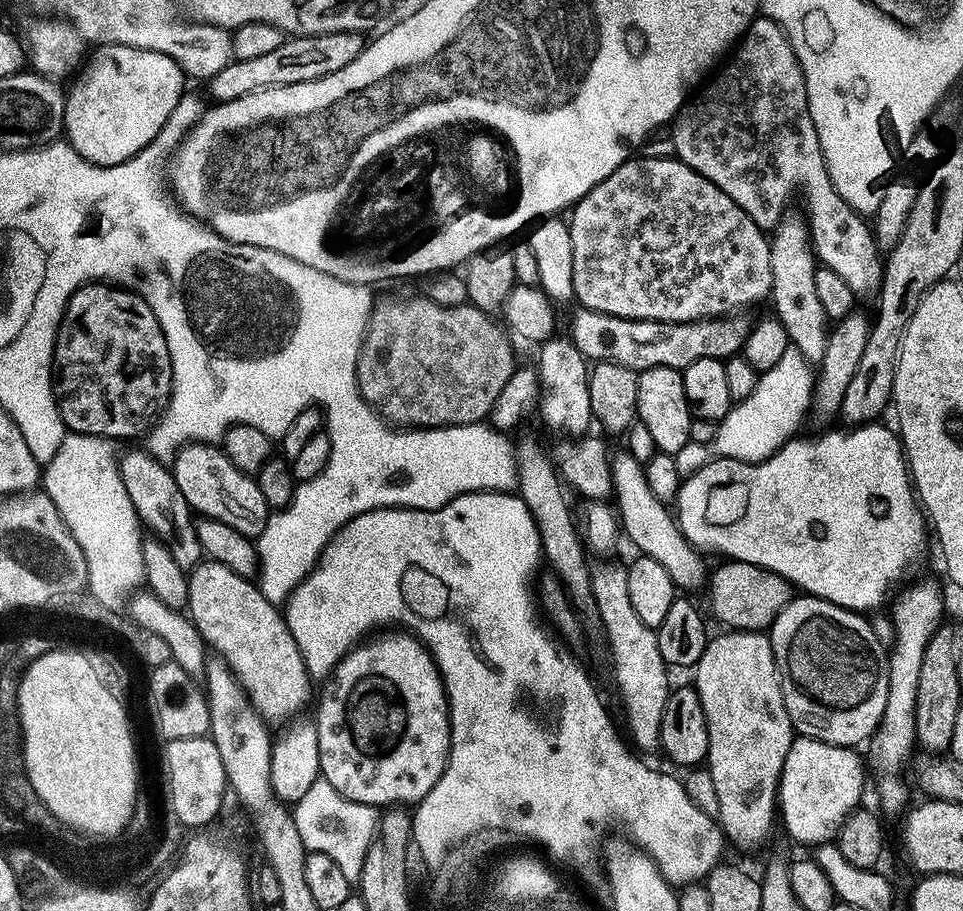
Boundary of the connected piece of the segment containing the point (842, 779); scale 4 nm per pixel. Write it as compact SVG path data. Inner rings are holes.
M797 735L793 739L790 750L786 754L778 789L778 820L779 823L784 823L790 839L809 846L835 841L842 822L846 822L849 814L861 803L860 795L864 792L866 764L862 756L860 761L860 756L856 752L859 751L843 744L827 744L809 736Z

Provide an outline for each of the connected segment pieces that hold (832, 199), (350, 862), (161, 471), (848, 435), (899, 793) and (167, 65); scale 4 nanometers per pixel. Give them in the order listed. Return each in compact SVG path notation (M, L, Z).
M757 15L727 60L728 65L720 73L717 71L671 121L675 155L686 166L702 174L702 178L714 182L714 186L730 194L737 206L765 230L775 229L785 215L788 199L795 194L796 188L800 188L804 195L803 211L806 213L810 247L817 261L845 280L853 294L875 293L882 279L882 256L876 247L873 229L861 213L841 198L830 182L822 146L818 142L818 130L814 126L814 118L810 118L804 71L787 34L768 16Z
M321 778L313 782L306 794L295 803L292 813L305 849L334 859L341 866L349 885L357 885L369 846L379 827L379 811L371 804L346 799Z
M143 447L136 448L122 460L122 475L126 494L130 494L130 502L134 506L141 525L152 530L151 535L163 543L174 556L178 566L191 570L200 563L204 551L196 533L196 520L182 489L178 486L176 475L165 461L156 459Z
M871 422L858 424L852 427L849 427L848 432L824 432L821 436L816 436L813 440L800 440L801 438L793 438L787 440L781 448L777 448L772 455L767 456L764 460L757 460L755 462L749 462L747 460L732 460L728 456L721 456L719 458L709 459L707 462L701 463L697 467L696 471L685 475L683 477L680 489L676 495L674 501L674 515L676 517L676 523L680 526L680 533L683 534L686 539L692 544L693 548L699 550L701 553L709 554L708 552L721 552L721 557L730 559L730 560L741 560L742 562L750 562L754 566L762 566L766 570L770 570L774 574L778 574L782 578L786 578L788 583L792 585L793 589L799 590L801 593L817 596L822 598L826 602L834 602L838 606L843 608L848 608L852 612L858 612L861 614L871 613L871 608L880 608L889 603L890 595L888 596L888 591L915 566L916 563L920 560L920 555L924 552L924 524L926 528L926 516L922 511L921 505L918 503L918 497L914 491L914 485L910 479L910 473L908 471L908 466L906 463L906 457L904 455L903 447L900 443L900 437L895 431L892 432L887 428L886 425L882 424L883 422Z
M928 580L922 581L921 584L910 585L895 600L896 597L891 601L890 609L892 608L892 628L896 631L896 645L890 648L888 656L886 708L880 718L880 724L866 744L871 771L873 768L880 775L876 780L876 796L880 799L879 811L885 817L896 815L899 817L910 804L908 788L904 785L899 772L903 770L912 748L917 747L914 718L918 698L918 673L922 670L924 647L930 642L937 628L941 627L943 620L940 619L944 616L944 600L940 597L940 588Z
M101 44L93 52L96 53L87 57L78 75L71 81L72 89L67 89L64 132L67 143L71 144L79 156L98 166L114 166L138 155L160 133L162 126L166 126L181 96L185 95L186 77L178 62L166 54L121 44Z

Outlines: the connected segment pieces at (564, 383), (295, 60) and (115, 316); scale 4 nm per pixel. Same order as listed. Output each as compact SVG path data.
M549 337L541 343L536 371L539 380L538 415L550 428L580 436L589 431L594 417L590 410L590 392L588 384L589 367L580 348L569 337Z
M343 32L342 34L318 34L317 36L293 36L285 38L271 54L261 54L258 58L245 60L233 59L218 74L206 81L207 95L213 96L216 104L234 102L251 92L260 92L264 88L294 86L298 82L310 82L350 66L364 49L366 40L361 33Z
M93 282L84 284L68 299L60 329L56 331L56 345L52 351L52 389L56 395L56 405L60 416L64 419L64 427L69 433L81 436L103 436L105 440L121 442L132 440L135 436L143 437L146 430L151 429L168 407L168 399L172 396L172 351L168 348L166 334L158 322L151 306L145 302L138 292L111 282Z

